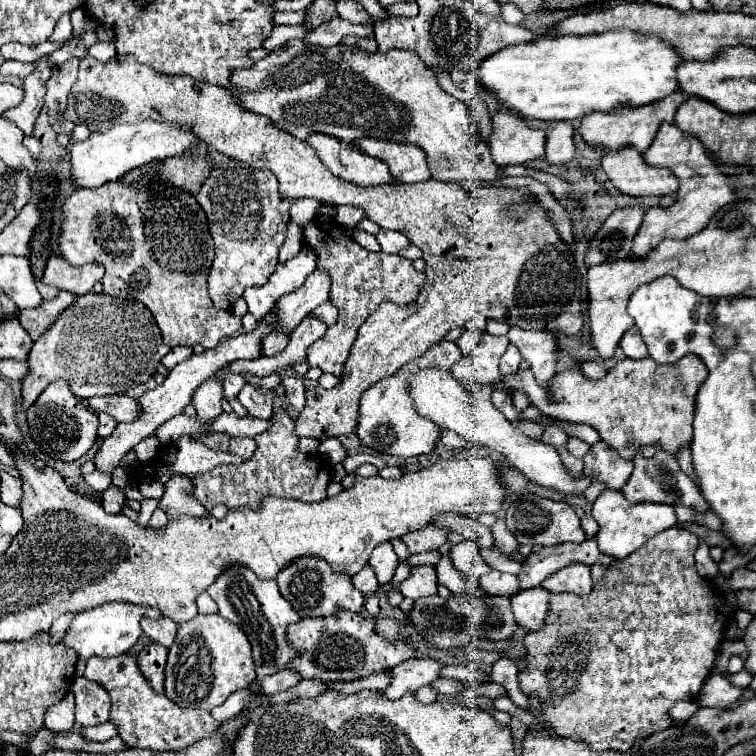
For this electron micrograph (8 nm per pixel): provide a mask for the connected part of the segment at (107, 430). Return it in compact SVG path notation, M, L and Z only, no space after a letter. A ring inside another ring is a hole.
M99 414L99 430L97 430L97 434L99 434L101 438L111 436L115 428L117 428L117 420L113 420L113 418L107 416L107 414Z

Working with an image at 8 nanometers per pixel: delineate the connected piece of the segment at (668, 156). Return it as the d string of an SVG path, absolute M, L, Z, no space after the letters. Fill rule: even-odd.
M667 122L661 124L653 144L643 152L643 160L649 166L661 166L661 168L673 170L679 180L679 192L677 192L677 202L673 206L651 208L643 216L643 222L639 226L639 232L635 234L629 258L645 258L665 238L683 240L701 232L719 208L723 208L729 202L741 200L741 196L735 190L731 190L729 178L723 176L719 168L713 164L703 144L697 142L697 138L689 138L681 134L681 130L675 124L667 124Z

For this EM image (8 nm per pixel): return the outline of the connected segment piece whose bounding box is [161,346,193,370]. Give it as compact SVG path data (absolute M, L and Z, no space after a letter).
M183 346L183 348L171 348L171 352L161 360L161 364L165 366L165 368L175 368L179 362L183 362L183 360L187 360L189 356L193 354L193 348L191 346Z

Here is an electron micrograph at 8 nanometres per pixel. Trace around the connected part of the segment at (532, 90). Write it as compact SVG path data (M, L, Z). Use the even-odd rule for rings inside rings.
M609 30L601 34L563 34L543 36L529 44L509 46L481 64L481 84L491 90L507 110L523 118L539 120L581 120L589 112L615 112L621 106L639 108L679 90L677 66L683 62L677 48L655 34L639 34L633 30Z

